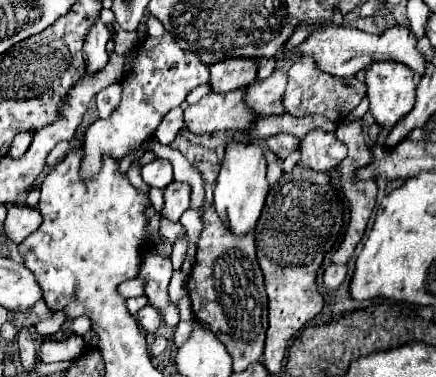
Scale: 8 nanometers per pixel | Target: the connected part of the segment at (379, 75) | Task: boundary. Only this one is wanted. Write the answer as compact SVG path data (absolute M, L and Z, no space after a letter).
M382 60L382 62L374 62L366 68L366 96L370 98L370 112L374 114L376 122L384 128L392 128L402 116L404 112L408 112L408 108L412 108L414 104L414 88L418 84L416 74L394 60Z

